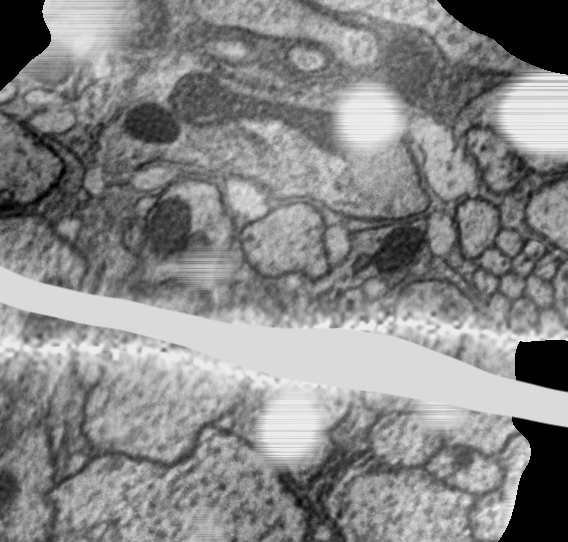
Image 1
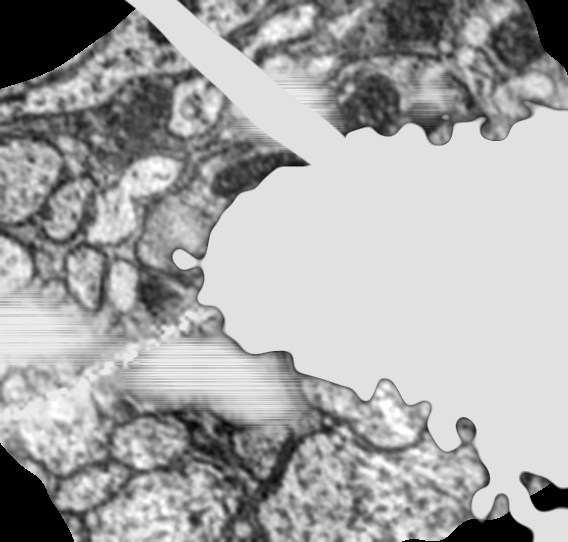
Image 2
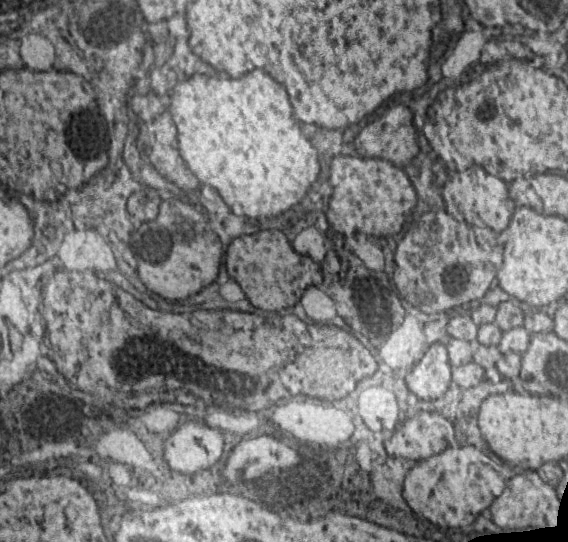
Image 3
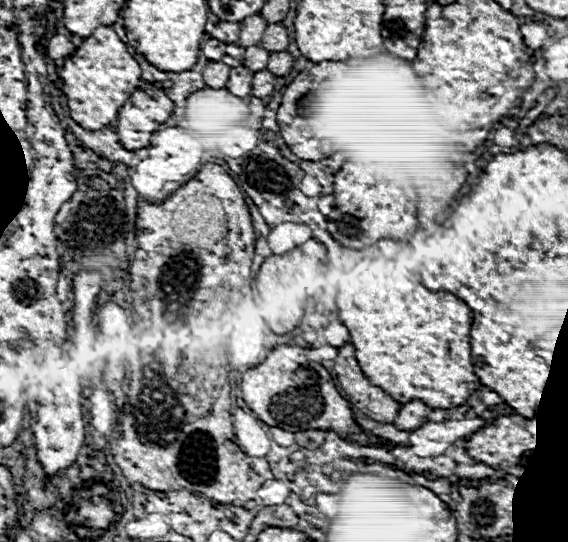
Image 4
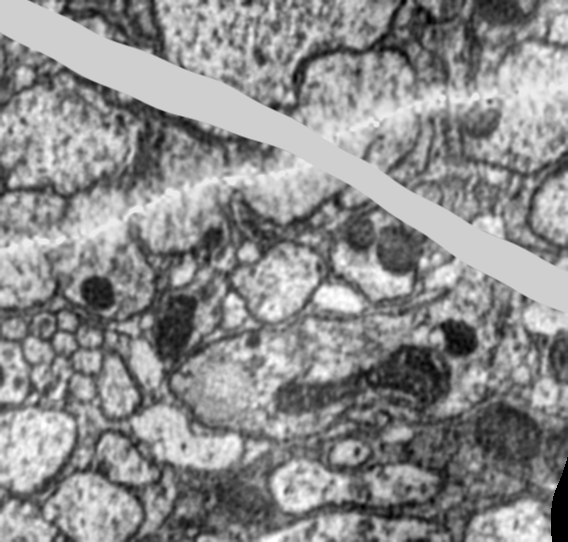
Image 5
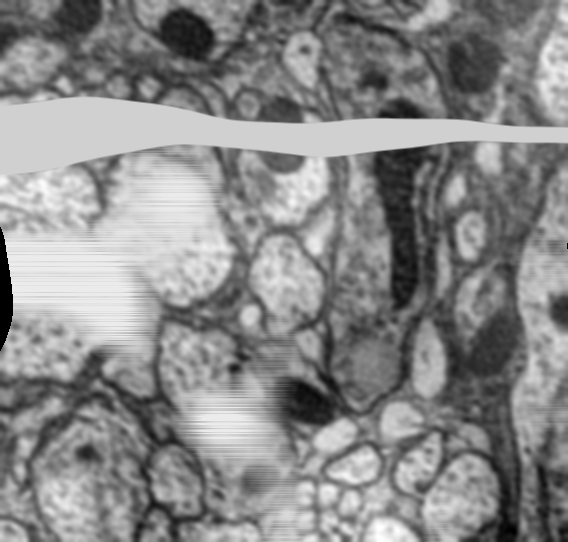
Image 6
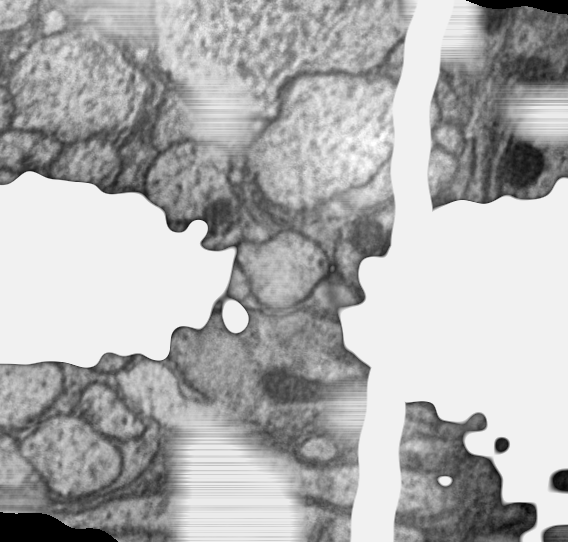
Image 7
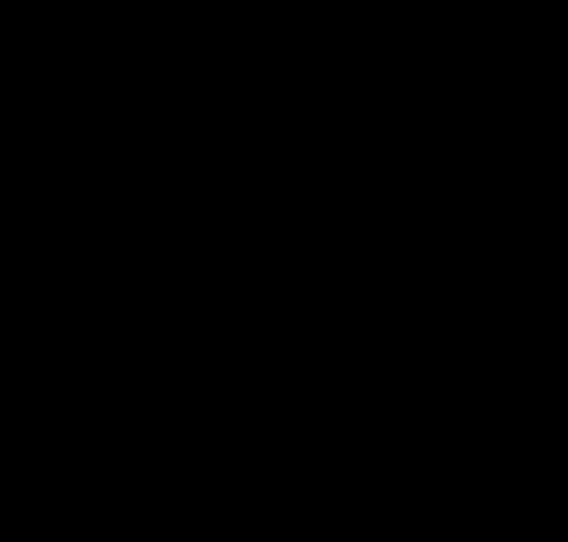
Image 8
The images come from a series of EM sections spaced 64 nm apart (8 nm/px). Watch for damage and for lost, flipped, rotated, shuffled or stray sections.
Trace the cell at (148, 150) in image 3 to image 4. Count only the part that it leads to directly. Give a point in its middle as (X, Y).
(377, 403)

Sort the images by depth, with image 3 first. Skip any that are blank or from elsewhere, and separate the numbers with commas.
3, 6, 2, 5, 7, 1, 4

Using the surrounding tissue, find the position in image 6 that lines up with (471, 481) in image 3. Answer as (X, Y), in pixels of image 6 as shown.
(452, 518)

